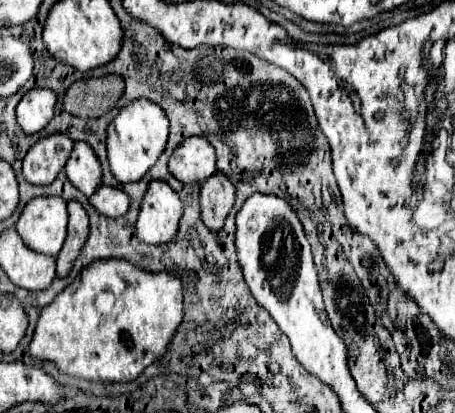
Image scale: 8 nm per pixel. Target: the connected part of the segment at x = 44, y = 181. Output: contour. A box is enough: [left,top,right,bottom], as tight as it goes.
[22,133,74,185]

